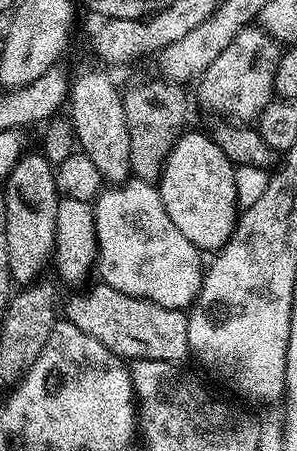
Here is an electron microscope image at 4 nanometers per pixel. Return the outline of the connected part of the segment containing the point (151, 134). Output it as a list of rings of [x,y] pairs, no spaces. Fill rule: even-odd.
[[[156,75],[153,81],[140,81],[123,90],[126,131],[130,131],[130,167],[135,180],[159,182],[164,160],[181,133],[188,117],[188,101],[179,84]]]

